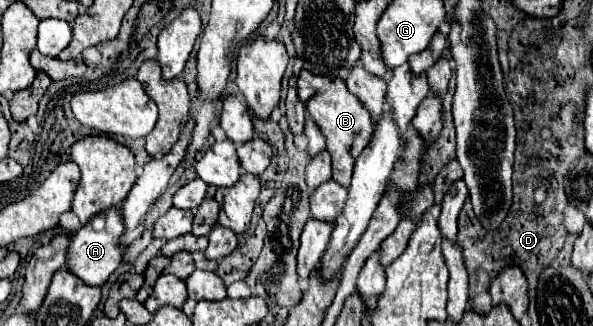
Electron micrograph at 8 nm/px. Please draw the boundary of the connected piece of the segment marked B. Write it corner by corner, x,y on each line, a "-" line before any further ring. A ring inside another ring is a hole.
301,69
297,75
297,87
299,87
299,95
303,99
307,113
313,117
313,121
317,123
317,127
321,129
321,133
327,139
327,151
333,159
333,179
341,187
349,189
355,159
367,147
367,143
373,135
373,121
371,121
369,111
365,111
365,107
361,107
357,97
349,93
349,89
345,87
345,81
341,81
341,79
321,77
321,75
313,75
313,73

